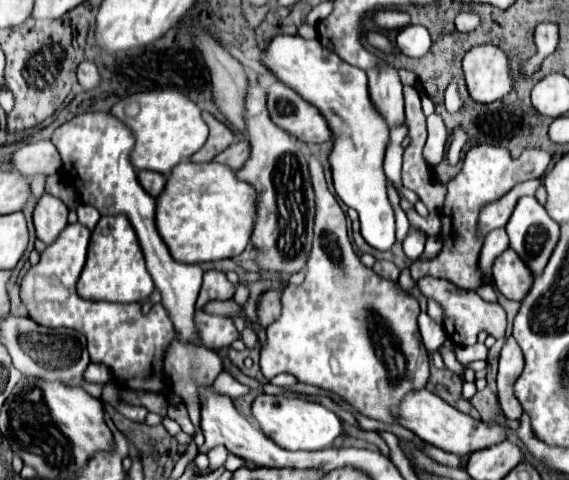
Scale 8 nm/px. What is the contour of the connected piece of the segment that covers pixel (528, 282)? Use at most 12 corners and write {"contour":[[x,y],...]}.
{"contour":[[515,250],[493,264],[495,288],[509,300],[523,300],[533,272]]}

